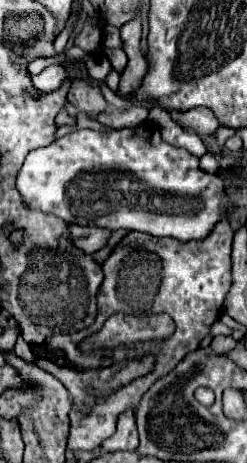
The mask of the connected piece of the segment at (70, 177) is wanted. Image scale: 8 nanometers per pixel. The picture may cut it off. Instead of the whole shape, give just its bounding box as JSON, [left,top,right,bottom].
[16,122,230,242]

